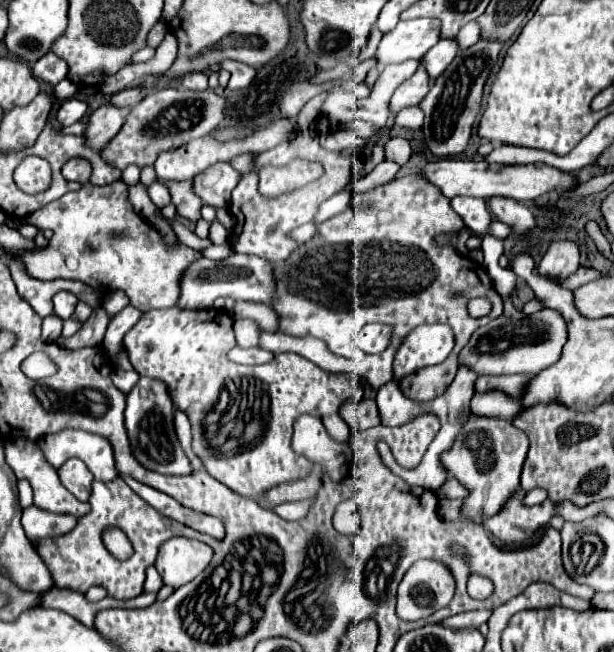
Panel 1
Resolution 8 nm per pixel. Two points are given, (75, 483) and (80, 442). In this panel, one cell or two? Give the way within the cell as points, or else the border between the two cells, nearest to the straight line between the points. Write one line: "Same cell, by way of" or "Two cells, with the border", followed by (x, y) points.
Two cells, with the border (57, 470), (69, 458), (79, 457), (94, 474), (94, 481)

